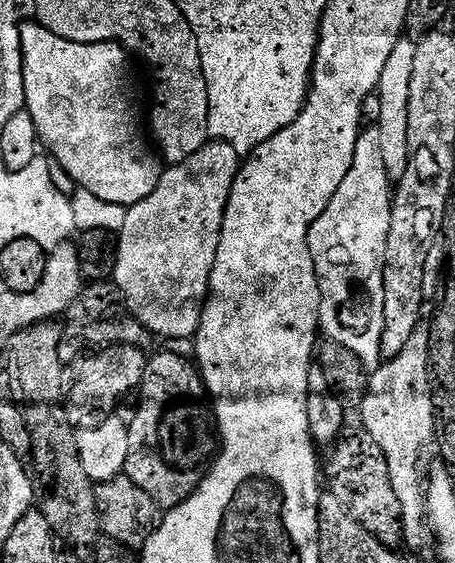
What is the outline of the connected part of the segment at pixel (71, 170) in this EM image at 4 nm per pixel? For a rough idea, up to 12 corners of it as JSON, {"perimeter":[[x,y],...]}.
{"perimeter":[[20,25],[25,109],[97,200],[157,188],[128,51]]}

